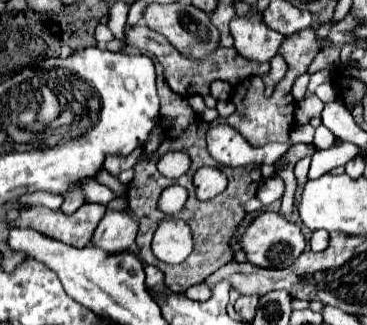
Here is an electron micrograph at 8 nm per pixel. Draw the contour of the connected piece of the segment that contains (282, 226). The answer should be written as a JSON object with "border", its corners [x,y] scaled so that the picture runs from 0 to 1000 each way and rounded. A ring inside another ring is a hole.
{"border":[[[741,649],[703,655],[649,729],[654,772],[670,778],[670,797],[698,822],[736,822],[730,772],[736,760],[757,760],[757,828],[774,828],[807,803],[807,791],[828,772],[834,735],[817,717],[817,698],[790,686]]]}

